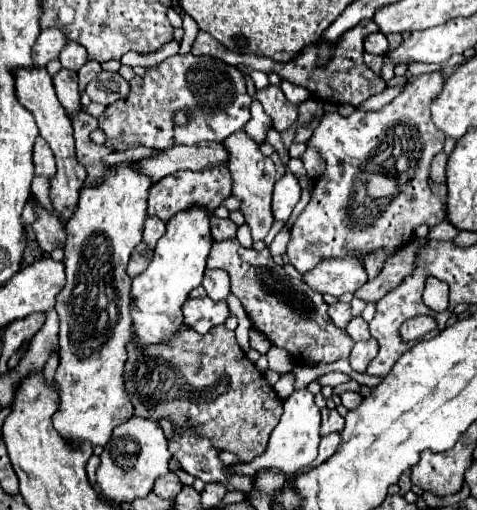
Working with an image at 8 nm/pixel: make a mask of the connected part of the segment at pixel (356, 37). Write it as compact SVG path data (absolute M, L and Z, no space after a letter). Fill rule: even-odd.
M370 20L370 22L360 22L358 26L354 26L354 30L348 30L340 42L332 48L332 58L326 66L318 68L316 66L316 54L318 54L318 44L314 46L308 46L298 58L294 58L292 62L286 62L286 64L278 64L270 58L262 58L262 56L256 56L256 54L238 54L238 52L232 52L228 48L224 48L220 42L216 42L210 34L206 32L198 32L198 38L192 46L192 52L194 54L210 54L210 56L216 56L220 60L226 60L228 64L236 66L240 62L248 64L250 68L254 70L262 70L262 72L276 72L280 78L292 82L292 84L298 84L298 86L304 86L314 98L318 100L324 100L324 102L332 102L332 104L350 104L354 108L358 108L364 100L368 100L370 96L374 94L380 94L384 88L386 88L386 82L376 76L362 60L362 42L368 34L372 32L378 32L378 26Z

